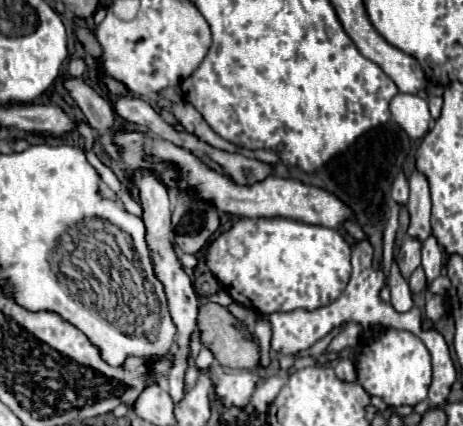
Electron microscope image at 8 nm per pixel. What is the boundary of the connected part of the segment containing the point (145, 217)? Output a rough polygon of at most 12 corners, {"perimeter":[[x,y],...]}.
{"perimeter":[[138,175],[152,267],[178,329],[168,389],[184,397],[198,299],[184,273],[170,225],[168,189]]}

